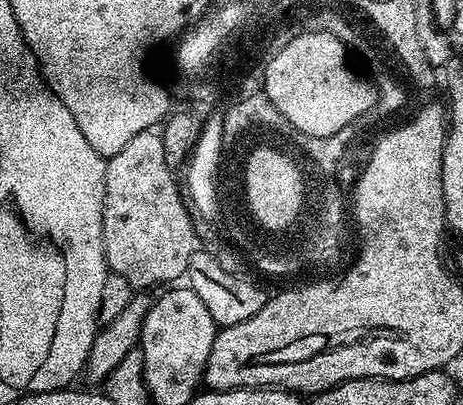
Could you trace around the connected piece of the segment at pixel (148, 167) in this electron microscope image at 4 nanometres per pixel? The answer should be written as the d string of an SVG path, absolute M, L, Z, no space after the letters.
M150 130L147 132L140 132L139 134L135 134L135 138L131 138L131 142L127 142L127 146L123 146L123 150L119 150L119 154L115 154L114 156L108 157L108 160L107 160L107 163L105 166L105 201L103 202L103 250L105 251L105 262L106 262L108 271L110 273L113 272L115 274L125 275L128 278L128 280L130 281L130 283L132 284L132 287L137 290L149 290L149 289L145 289L145 288L151 287L152 284L161 284L164 282L164 280L175 280L175 281L171 281L171 282L180 281L177 279L179 279L180 276L182 279L182 277L184 277L186 275L186 273L188 273L189 263L191 262L191 254L198 247L197 236L195 233L193 233L194 217L191 215L190 209L187 207L186 201L185 200L184 200L184 202L181 201L181 194L182 194L182 198L183 198L183 192L182 192L181 188L180 188L180 190L177 189L177 184L175 181L173 181L173 176L175 176L174 169L169 168L167 166L167 158L163 158L163 142L161 141L160 135L158 135L158 133L153 130Z

